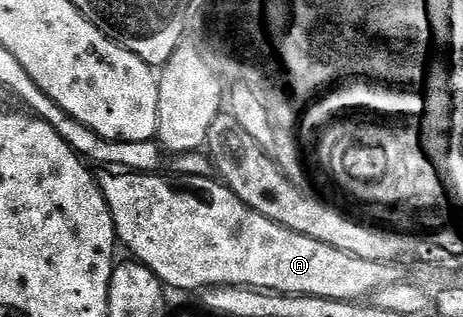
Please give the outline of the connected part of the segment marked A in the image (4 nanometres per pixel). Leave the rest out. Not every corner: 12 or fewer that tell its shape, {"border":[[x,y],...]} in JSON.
{"border":[[102,170],[163,285],[361,301],[403,279],[210,176]]}

